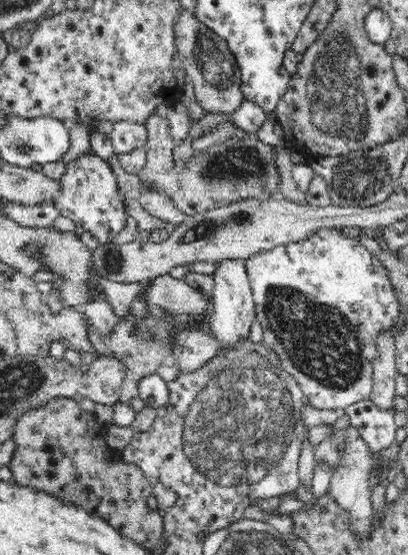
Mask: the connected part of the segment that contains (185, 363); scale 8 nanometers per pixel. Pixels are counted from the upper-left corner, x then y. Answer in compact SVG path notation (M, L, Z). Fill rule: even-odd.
M191 331L185 337L183 350L178 359L180 372L191 372L203 367L209 359L223 349L218 342L201 331Z

